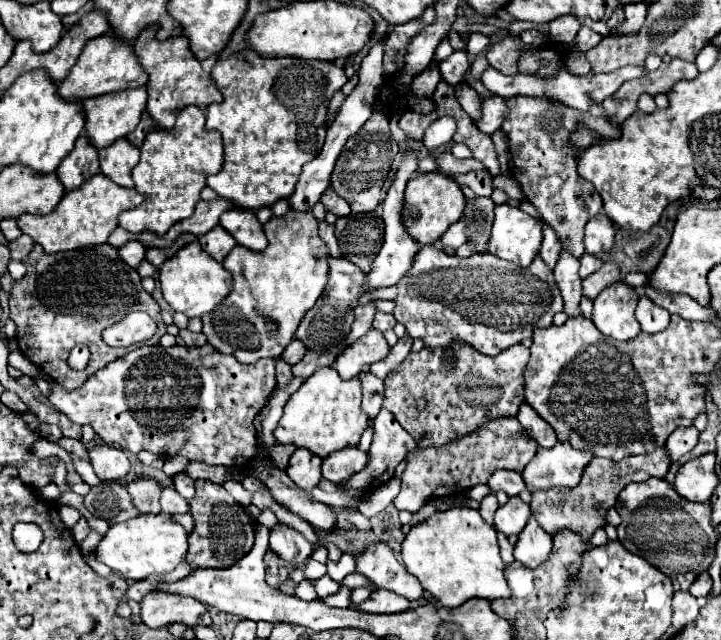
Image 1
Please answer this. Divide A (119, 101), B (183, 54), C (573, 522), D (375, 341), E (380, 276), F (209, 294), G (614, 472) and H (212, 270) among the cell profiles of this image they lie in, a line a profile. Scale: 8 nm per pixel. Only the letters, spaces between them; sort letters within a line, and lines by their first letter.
A
B
C G
D
E
F H

